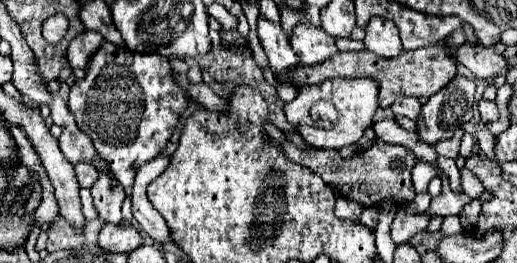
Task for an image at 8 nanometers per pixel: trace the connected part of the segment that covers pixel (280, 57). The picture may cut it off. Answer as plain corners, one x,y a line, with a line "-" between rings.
259,17
257,33
259,33
261,45
267,53
269,67
271,67
275,79
281,81
281,75
285,75
289,69
293,69
299,63
299,59
295,57
295,51
289,45
289,37
281,31
279,25
273,25
271,21
261,19
261,17

